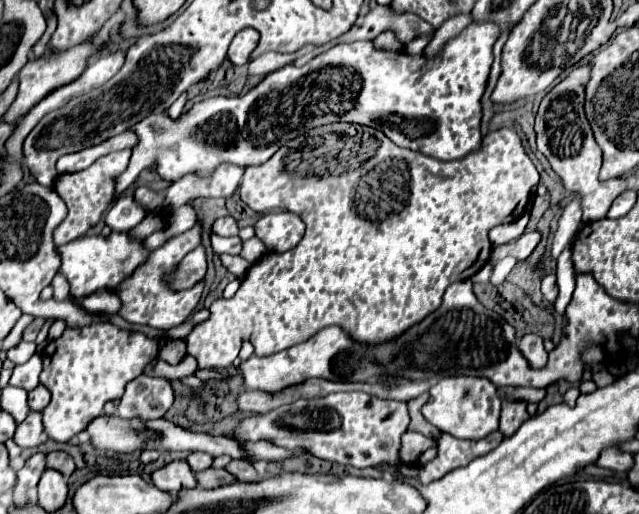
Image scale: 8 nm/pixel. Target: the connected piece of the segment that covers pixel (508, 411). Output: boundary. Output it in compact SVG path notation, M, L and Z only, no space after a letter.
M501 399L501 431L505 437L513 435L525 419L529 419L527 403L509 403L507 399Z

